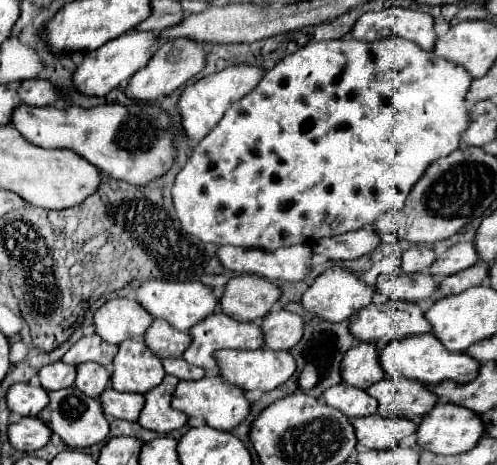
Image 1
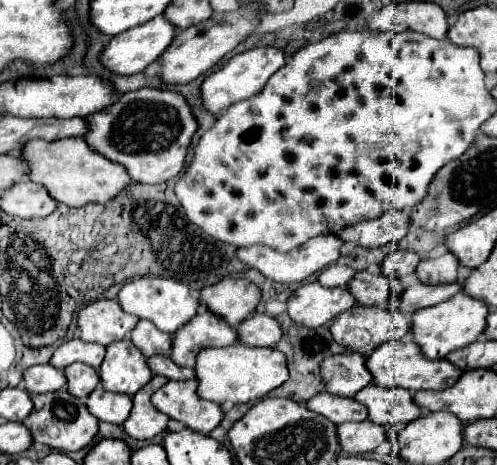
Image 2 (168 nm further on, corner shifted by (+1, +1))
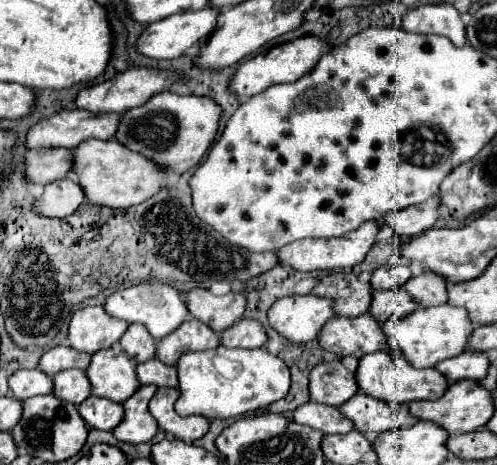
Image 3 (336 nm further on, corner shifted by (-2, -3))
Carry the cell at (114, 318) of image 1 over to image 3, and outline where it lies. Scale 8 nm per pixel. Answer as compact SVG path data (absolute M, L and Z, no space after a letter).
M85 306L75 310L69 320L69 342L77 352L95 354L119 342L119 336L129 324L115 320L103 312L103 306Z

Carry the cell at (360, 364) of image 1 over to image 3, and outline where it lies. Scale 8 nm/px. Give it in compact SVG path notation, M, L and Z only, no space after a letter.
M321 362L309 374L309 400L329 406L341 406L357 394L355 374L341 362Z

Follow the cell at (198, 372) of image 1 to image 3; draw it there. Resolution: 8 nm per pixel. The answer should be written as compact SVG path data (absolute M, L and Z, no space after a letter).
M159 360L141 362L135 368L135 372L137 372L139 384L155 384L155 386L167 386L167 388L177 386L175 366L167 366L163 362L159 362Z

